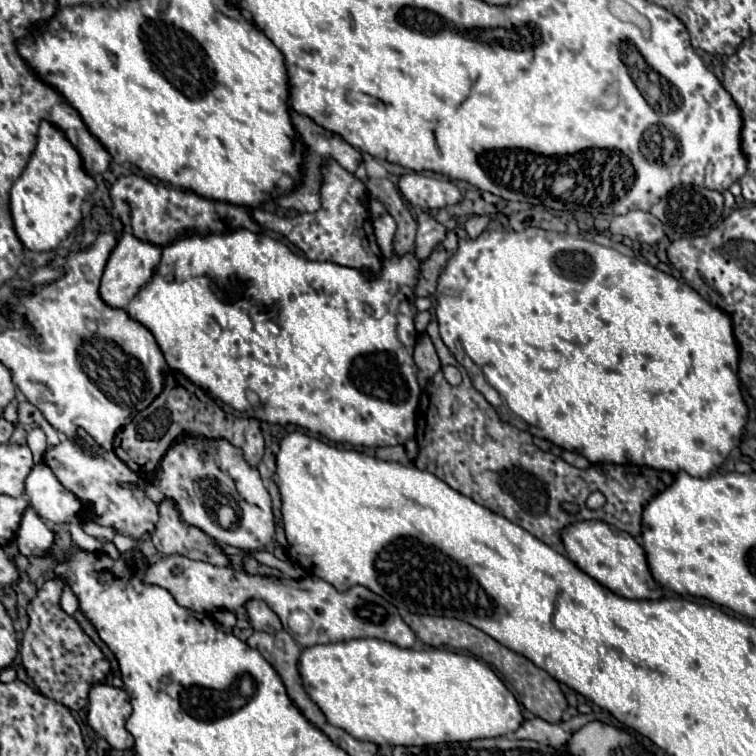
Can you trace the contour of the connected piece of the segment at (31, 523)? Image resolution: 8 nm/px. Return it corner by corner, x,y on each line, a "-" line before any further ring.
32,506
26,508
20,530
16,534
16,546
18,552
24,554
26,558
32,556
46,556
48,550
52,548
54,542
54,532
42,522
42,518
36,514

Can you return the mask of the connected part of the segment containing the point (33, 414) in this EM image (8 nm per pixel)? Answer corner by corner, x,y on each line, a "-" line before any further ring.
20,398
18,424
20,424
20,426
26,426
26,424
38,424
38,426
40,426
40,422
42,422
42,414
40,414
26,398

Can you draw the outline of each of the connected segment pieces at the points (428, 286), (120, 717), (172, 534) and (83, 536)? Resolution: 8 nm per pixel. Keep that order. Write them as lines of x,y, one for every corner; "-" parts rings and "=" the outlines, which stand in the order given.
434,250
428,260
420,264
420,282
416,286
418,296
434,296
438,276
444,272
446,266
446,252
444,250
=
94,684
90,690
88,724
116,750
130,750
134,746
134,738
126,730
126,720
132,714
128,700
122,688
108,684
=
170,502
158,506
160,520
152,532
152,542
162,554
182,554
190,560
202,560
216,566
226,566
228,556
202,530
180,520
178,510
=
71,524
70,527
71,537
79,548
86,548
90,552
94,552
94,550
98,552
102,548
102,542
98,538
94,538
94,536
88,536
80,524

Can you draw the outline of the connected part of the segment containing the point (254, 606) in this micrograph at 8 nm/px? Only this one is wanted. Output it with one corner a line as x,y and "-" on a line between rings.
250,600
246,604
246,612
250,616
250,624
254,630
262,630
268,634
276,634
282,630
280,618
276,616
276,612
272,612
272,608
262,602
262,600

